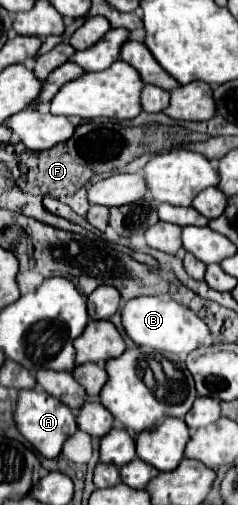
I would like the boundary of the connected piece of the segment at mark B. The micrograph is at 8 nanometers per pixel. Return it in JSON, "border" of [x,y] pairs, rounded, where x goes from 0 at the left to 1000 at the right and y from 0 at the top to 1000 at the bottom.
{"border":[[[571,588],[513,612],[513,644],[529,663],[580,687],[639,687],[664,695],[714,695],[731,703],[790,703],[798,695],[882,683],[882,648],[798,608],[773,608],[706,588]]]}

